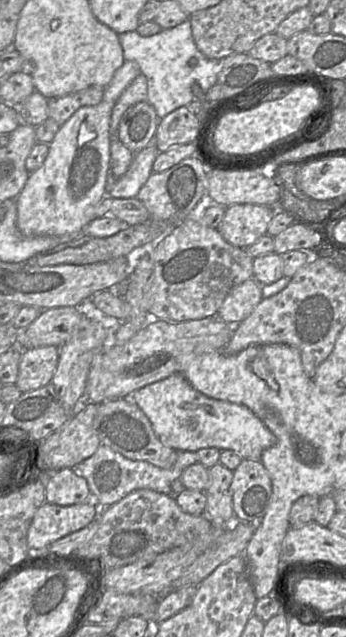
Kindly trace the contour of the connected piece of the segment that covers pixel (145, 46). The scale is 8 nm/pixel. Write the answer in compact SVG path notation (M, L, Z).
M189 19L155 35L142 36L137 30L118 34L125 61L135 61L147 79L147 101L154 107L159 118L175 109L186 106L194 99L192 85L197 82L206 92L217 83L224 59L209 59L197 48Z

